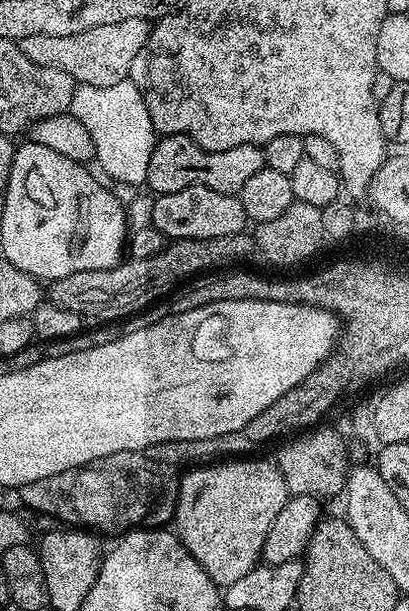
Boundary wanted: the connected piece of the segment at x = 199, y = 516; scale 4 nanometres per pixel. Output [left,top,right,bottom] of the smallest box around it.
[174,459,289,587]

